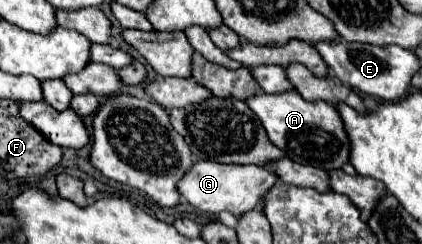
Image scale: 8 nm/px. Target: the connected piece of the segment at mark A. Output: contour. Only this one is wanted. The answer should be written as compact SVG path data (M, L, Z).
M283 91L275 95L255 93L245 103L261 119L269 141L277 145L291 161L315 165L325 171L339 169L347 163L349 139L343 129L343 121L333 105L325 101L305 101L297 91Z

